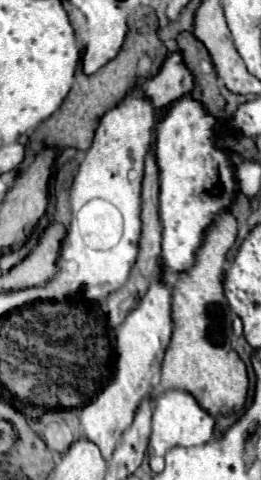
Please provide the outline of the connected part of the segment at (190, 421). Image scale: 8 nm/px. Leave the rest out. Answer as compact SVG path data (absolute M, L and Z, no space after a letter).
M168 390L158 396L152 416L152 440L148 452L154 456L162 456L162 446L200 446L204 442L210 442L214 436L214 418L204 412L198 402L188 394L180 390Z

